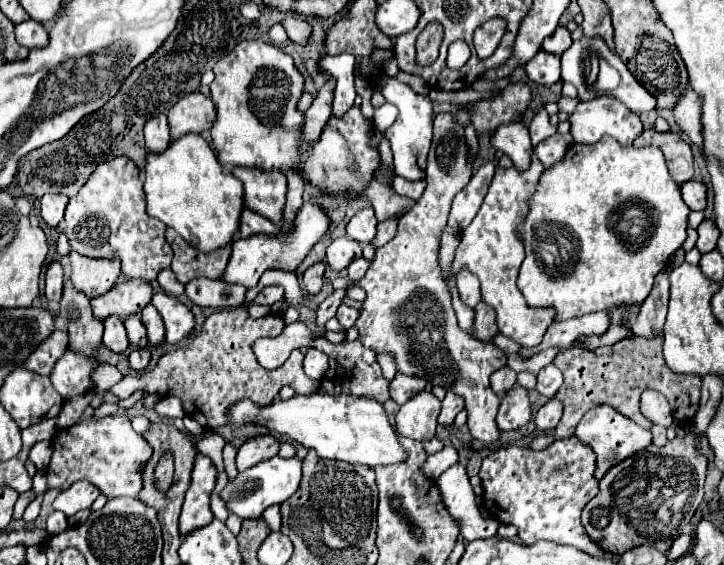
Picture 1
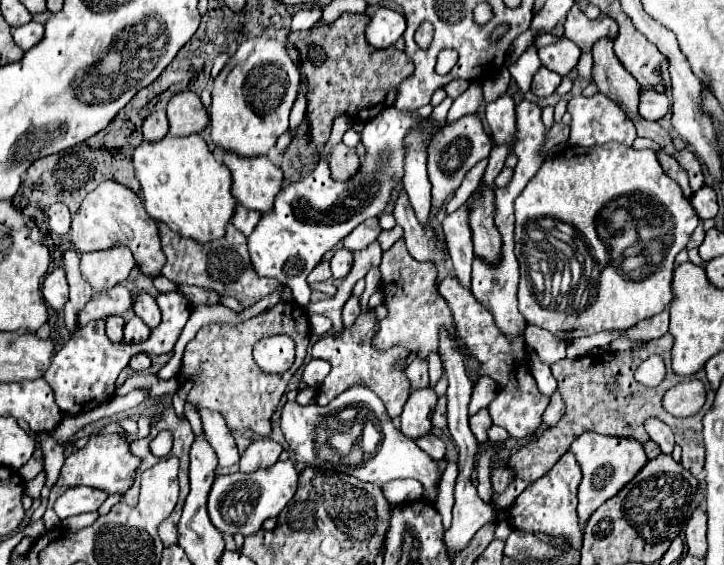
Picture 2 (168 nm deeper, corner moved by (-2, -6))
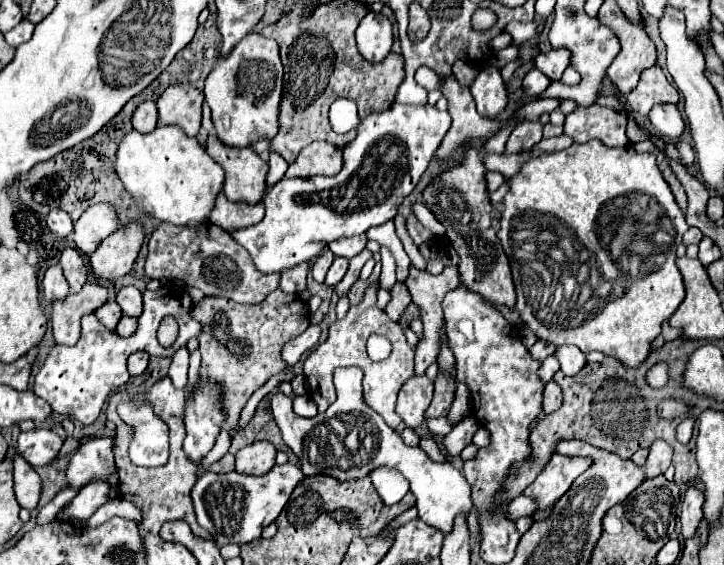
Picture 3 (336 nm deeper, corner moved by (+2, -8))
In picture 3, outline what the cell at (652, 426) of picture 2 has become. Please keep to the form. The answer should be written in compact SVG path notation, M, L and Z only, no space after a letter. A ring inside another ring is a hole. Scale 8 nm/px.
M655 439L649 447L649 457L647 463L643 465L645 477L657 477L663 475L665 469L671 465L673 457L673 447L665 443L665 439Z

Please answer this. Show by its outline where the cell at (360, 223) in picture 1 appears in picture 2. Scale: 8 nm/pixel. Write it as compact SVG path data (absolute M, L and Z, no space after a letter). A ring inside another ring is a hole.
M367 219L365 223L361 223L359 227L353 229L351 235L347 235L343 239L343 247L351 253L355 251L363 251L369 243L373 243L377 239L377 235L381 233L381 227L379 227L379 219Z

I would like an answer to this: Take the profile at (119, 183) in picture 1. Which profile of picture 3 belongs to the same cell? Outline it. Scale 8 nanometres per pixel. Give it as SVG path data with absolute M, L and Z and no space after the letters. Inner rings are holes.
M111 203L89 205L83 215L73 225L73 241L79 251L93 253L99 243L109 237L113 231L125 227L117 215L117 209Z

